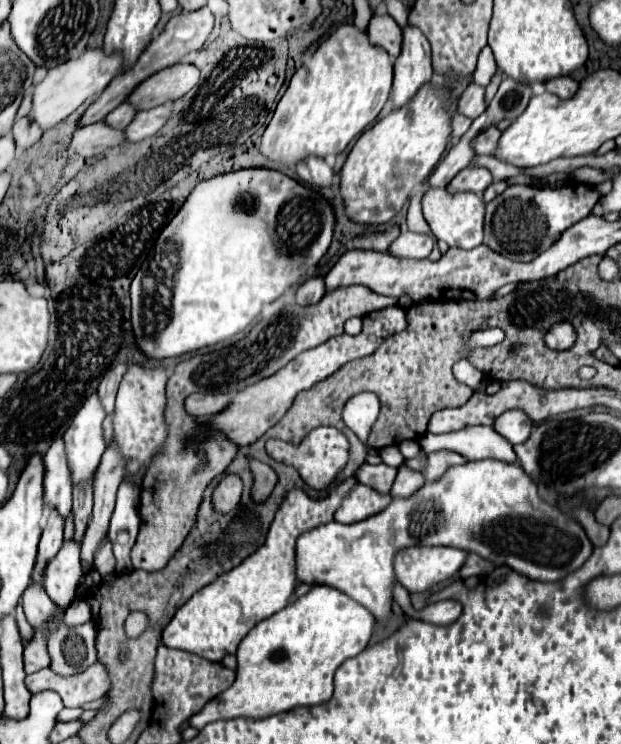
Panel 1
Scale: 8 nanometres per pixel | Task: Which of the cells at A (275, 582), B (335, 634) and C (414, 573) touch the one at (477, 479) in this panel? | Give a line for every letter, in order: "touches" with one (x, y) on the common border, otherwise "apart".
A: touches (295, 547)
B: touches (350, 597)
C: touches (422, 546)

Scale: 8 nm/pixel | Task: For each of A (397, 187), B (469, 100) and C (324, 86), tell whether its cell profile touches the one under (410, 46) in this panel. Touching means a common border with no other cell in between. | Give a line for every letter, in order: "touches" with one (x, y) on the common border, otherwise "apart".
A: touches (415, 95)
B: apart
C: touches (392, 79)

